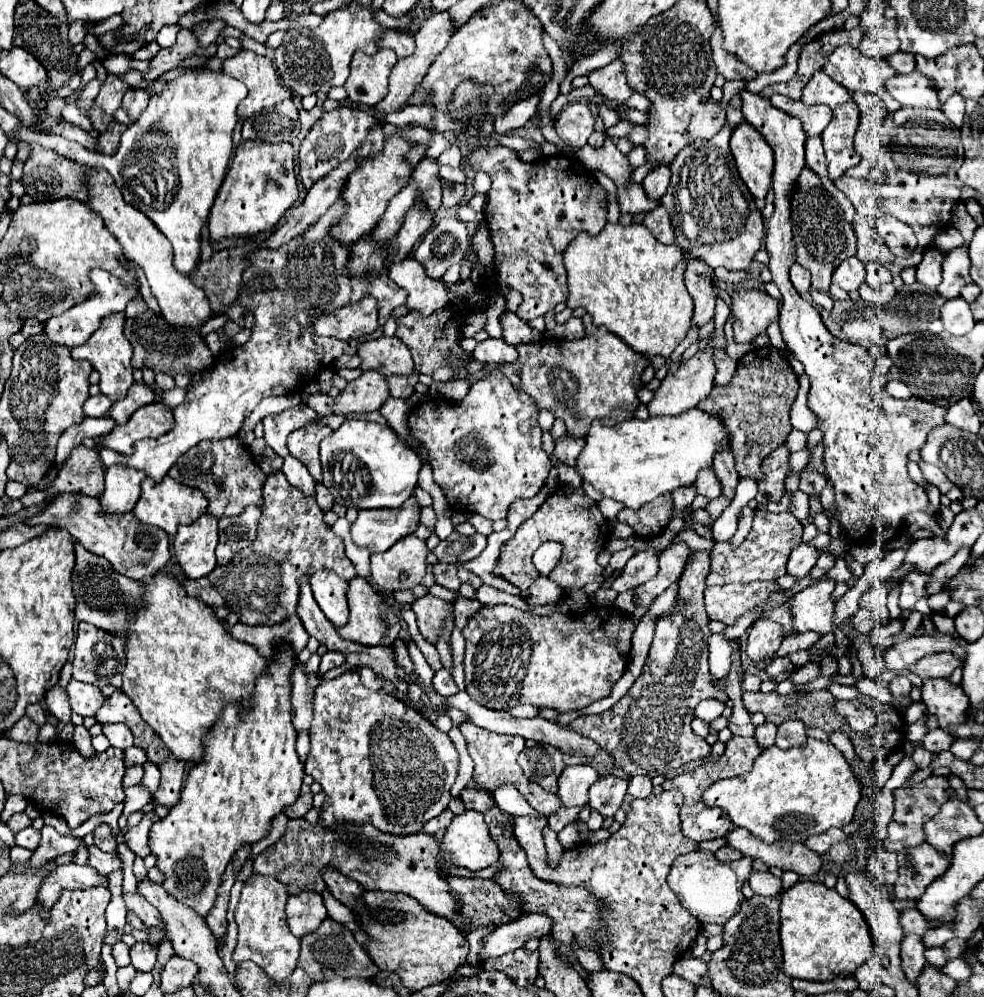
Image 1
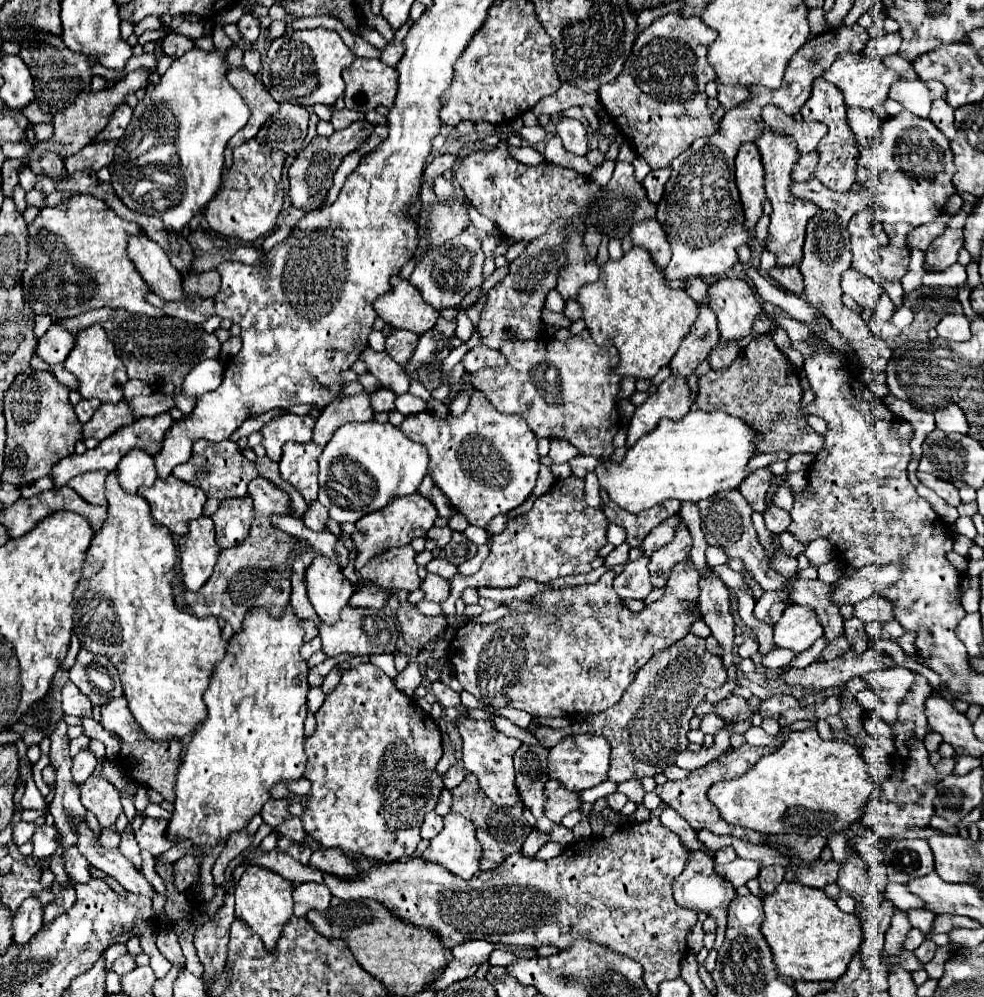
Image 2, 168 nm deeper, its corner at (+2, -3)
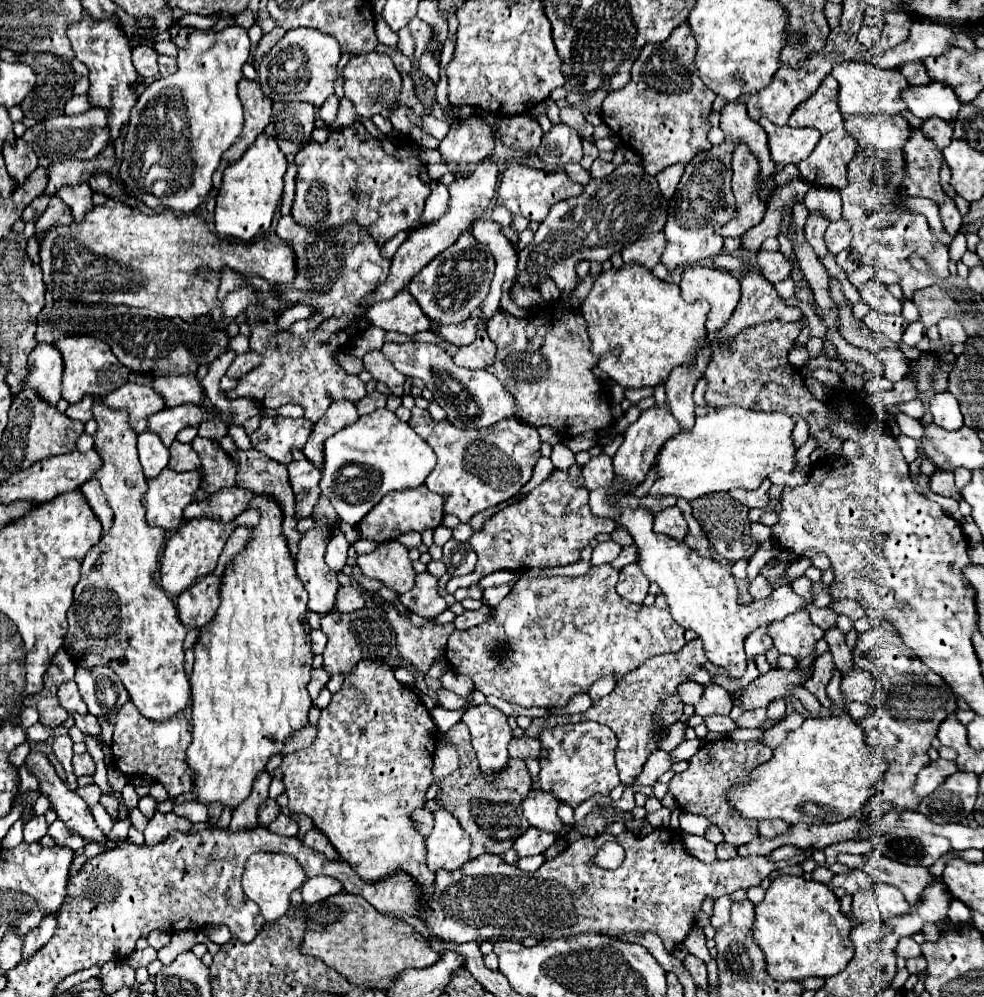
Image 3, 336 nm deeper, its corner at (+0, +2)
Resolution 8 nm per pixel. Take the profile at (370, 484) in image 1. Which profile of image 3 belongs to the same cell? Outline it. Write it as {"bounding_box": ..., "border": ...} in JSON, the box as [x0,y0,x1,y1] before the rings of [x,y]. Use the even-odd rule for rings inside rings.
{"bounding_box":[321,408,437,524],"border":[[[387,408],[383,410],[375,410],[373,414],[361,416],[355,424],[341,428],[337,434],[333,434],[331,438],[325,440],[325,448],[323,448],[325,460],[323,460],[323,476],[321,476],[321,496],[329,498],[329,502],[333,504],[333,508],[337,510],[341,522],[347,524],[357,524],[385,494],[389,494],[391,490],[409,490],[409,488],[417,488],[425,482],[427,474],[431,472],[431,468],[437,462],[437,456],[433,452],[433,448],[421,438],[417,436],[407,422],[401,422],[393,412],[389,412]]]}

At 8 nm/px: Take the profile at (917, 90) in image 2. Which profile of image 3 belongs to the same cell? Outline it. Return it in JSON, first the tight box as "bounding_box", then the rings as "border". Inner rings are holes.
{"bounding_box":[901,82,959,120],"border":[[[941,82],[907,86],[901,92],[901,98],[907,102],[907,108],[921,120],[927,120],[927,116],[943,116],[945,120],[955,120],[959,112],[959,100],[953,88],[947,88],[947,84]]]}

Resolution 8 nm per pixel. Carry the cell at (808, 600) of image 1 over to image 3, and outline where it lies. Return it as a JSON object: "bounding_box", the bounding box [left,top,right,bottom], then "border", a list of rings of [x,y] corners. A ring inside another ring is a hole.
{"bounding_box":[767,610,823,660],"border":[[[799,610],[779,622],[771,622],[767,632],[781,654],[789,654],[799,660],[811,656],[815,642],[823,638],[823,630],[811,622],[807,610]]]}

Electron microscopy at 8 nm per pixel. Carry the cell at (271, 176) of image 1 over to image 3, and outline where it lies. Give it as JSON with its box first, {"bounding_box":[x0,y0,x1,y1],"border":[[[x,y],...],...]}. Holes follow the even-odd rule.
{"bounding_box":[215,134,287,240],"border":[[[259,134],[247,152],[225,168],[221,188],[217,192],[215,230],[221,236],[233,236],[239,240],[253,240],[263,236],[277,212],[283,194],[283,176],[287,170],[287,158],[279,150],[277,142],[267,134]]]}

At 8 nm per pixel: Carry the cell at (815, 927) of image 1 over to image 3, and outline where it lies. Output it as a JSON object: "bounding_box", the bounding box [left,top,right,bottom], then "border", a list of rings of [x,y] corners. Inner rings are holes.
{"bounding_box":[753,874,853,980],"border":[[[783,874],[771,882],[765,900],[755,906],[755,914],[757,918],[753,924],[753,940],[765,952],[767,972],[775,980],[803,980],[807,976],[829,978],[843,970],[853,958],[853,942],[849,940],[851,920],[841,912],[835,894],[821,882]]]}

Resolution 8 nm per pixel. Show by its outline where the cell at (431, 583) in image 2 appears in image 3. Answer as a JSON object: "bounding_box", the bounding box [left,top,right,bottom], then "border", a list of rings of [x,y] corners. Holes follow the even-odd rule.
{"bounding_box":[399,572,447,618],"border":[[[423,572],[417,576],[415,586],[399,596],[401,604],[407,606],[411,612],[423,616],[423,618],[435,618],[441,614],[447,604],[439,594],[439,584],[437,578],[433,578],[429,572]]]}

